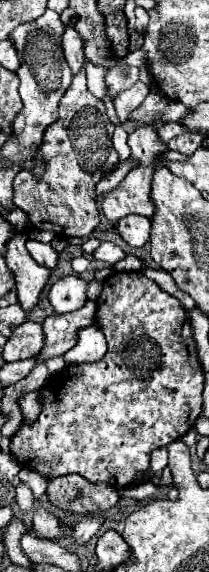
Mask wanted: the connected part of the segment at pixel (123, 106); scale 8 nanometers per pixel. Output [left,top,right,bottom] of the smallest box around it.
[114,81,150,121]

